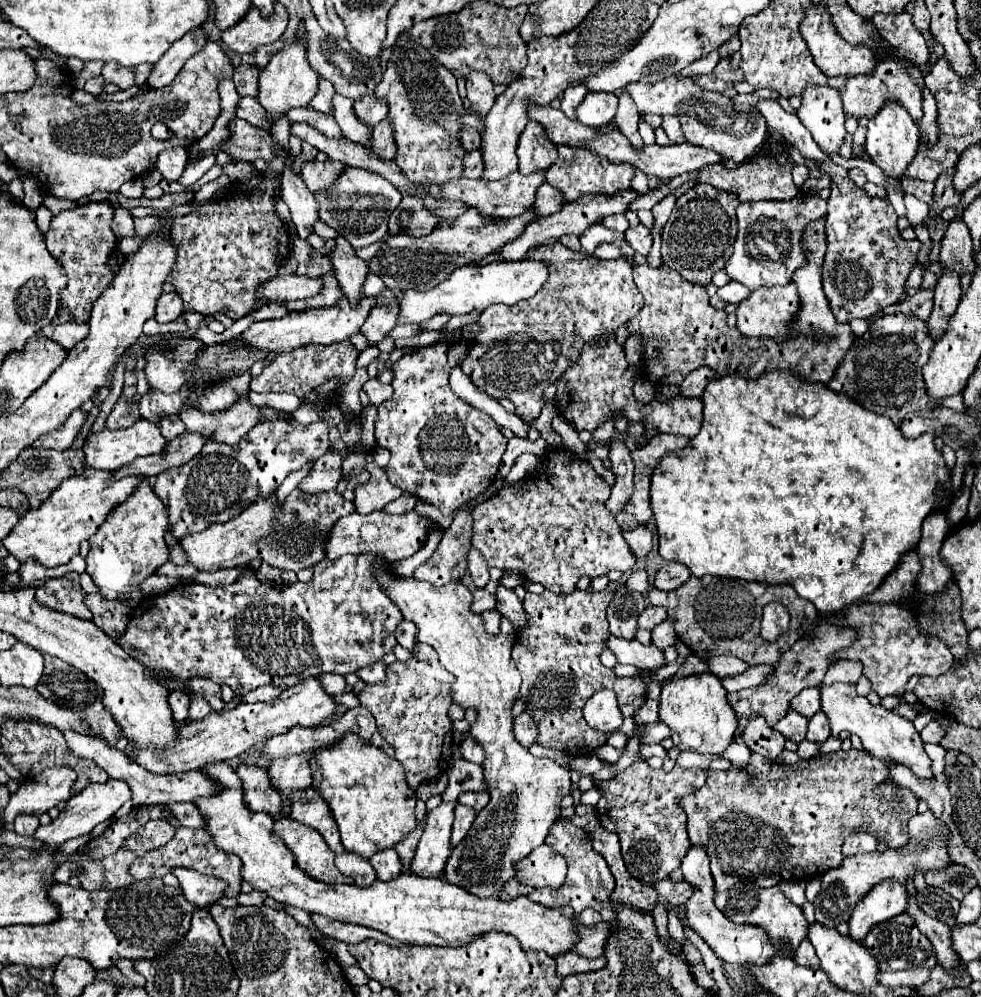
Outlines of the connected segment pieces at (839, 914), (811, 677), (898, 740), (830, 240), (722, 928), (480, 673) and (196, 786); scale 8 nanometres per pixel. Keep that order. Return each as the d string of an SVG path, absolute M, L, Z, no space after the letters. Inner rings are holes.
M926 811L922 815L914 815L908 823L910 841L906 843L906 849L886 849L884 853L872 851L866 855L854 855L844 857L842 865L836 869L828 869L822 875L822 891L814 899L814 911L816 921L828 927L836 927L842 921L850 919L850 913L858 899L866 897L874 885L886 879L894 879L902 885L912 881L916 873L928 873L928 871L942 871L946 869L950 861L950 853L946 853L946 845L942 845L942 837L946 837L946 825L934 817L934 813Z
M826 617L826 621L818 621L818 629L814 629L814 637L802 637L796 641L782 657L780 663L774 669L774 675L766 685L754 687L754 689L742 689L738 693L728 695L730 707L736 711L738 717L738 733L736 739L744 733L746 721L750 717L766 717L766 723L772 727L774 721L780 721L786 715L786 709L790 707L790 701L806 687L818 687L826 675L826 669L830 665L830 655L850 647L854 643L854 629L846 629L844 625L834 625L834 617Z
M834 683L834 685L820 685L820 705L826 717L830 719L830 729L832 735L838 735L840 731L850 731L852 735L858 735L862 739L864 749L882 759L882 761L892 761L892 763L902 763L910 767L920 779L934 777L930 773L930 757L926 755L922 747L920 733L914 729L912 721L906 717L896 715L894 711L882 707L882 705L872 705L864 695L856 693L854 683Z
M766 99L758 103L758 111L766 117L768 127L782 133L782 137L796 145L798 151L808 159L822 161L820 169L832 177L832 193L828 197L828 215L826 215L826 257L822 285L830 301L832 313L838 323L850 323L858 317L872 317L884 307L892 305L904 293L910 271L918 261L922 243L918 239L906 241L896 229L896 213L888 199L870 197L864 189L856 187L848 179L844 167L834 165L816 141L810 137L810 131L798 121L794 113L786 113L776 101ZM878 239L878 241L874 241Z
M690 847L684 861L682 861L682 873L684 873L684 881L690 883L694 887L692 897L686 901L684 905L684 919L686 925L698 933L708 947L728 965L764 965L768 963L774 955L776 949L772 947L770 939L766 937L766 933L756 927L756 925L736 925L732 923L728 917L724 917L724 913L716 907L714 903L714 895L716 895L716 887L712 881L712 873L710 873L710 865L708 865L708 855L704 847Z
M376 565L374 567L374 577L382 585L382 591L394 599L396 607L402 611L404 619L414 621L418 627L416 641L428 643L436 649L442 667L446 667L450 673L454 673L456 681L452 685L452 699L456 705L462 709L476 707L478 709L478 719L474 725L470 725L470 733L474 739L484 747L486 751L486 761L484 761L484 781L490 787L490 803L478 813L474 819L468 835L464 841L460 841L454 849L450 859L446 861L444 869L444 879L448 883L460 885L472 895L478 897L496 897L498 889L512 879L514 873L514 863L518 859L524 859L532 849L540 847L552 825L560 819L560 801L566 793L570 793L570 771L556 765L552 759L540 759L528 753L526 747L522 747L514 735L512 735L512 705L514 699L520 691L520 673L510 657L512 651L512 641L516 637L514 625L506 617L501 619L501 629L498 635L488 635L484 631L480 615L470 611L470 591L462 583L450 583L444 587L434 587L426 581L414 581L414 577L398 577L388 565Z
M68 729L64 733L64 739L66 739L70 751L74 751L78 757L90 759L96 765L100 765L108 773L110 779L126 781L130 785L132 801L134 801L136 807L168 805L168 803L176 803L176 801L194 801L196 797L208 797L208 795L214 795L218 791L216 783L210 781L200 769L190 771L190 773L178 773L178 777L154 775L154 773L146 773L138 763L134 763L130 757L126 757L126 753L110 747L102 737L94 737L94 735L86 735L86 733L70 733L70 729Z

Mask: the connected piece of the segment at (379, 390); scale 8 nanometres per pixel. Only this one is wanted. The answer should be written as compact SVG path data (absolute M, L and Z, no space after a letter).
M378 377L368 379L368 381L364 383L364 387L362 387L362 389L368 393L370 403L372 403L372 405L376 405L376 407L378 407L382 401L386 401L388 397L392 397L392 393L394 393L392 385L384 385L384 383L380 383L380 379L378 379Z

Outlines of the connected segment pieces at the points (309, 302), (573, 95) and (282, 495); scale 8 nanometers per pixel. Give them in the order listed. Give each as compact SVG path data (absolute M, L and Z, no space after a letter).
M332 271L332 273L326 273L322 293L310 297L310 299L288 301L286 307L288 307L288 311L302 311L302 309L312 309L312 307L328 307L328 305L334 305L338 299L342 299L342 289L340 289L338 279L334 277L334 271Z
M576 83L576 85L570 85L566 91L564 91L564 97L562 97L562 111L570 117L570 119L576 119L574 117L574 105L578 105L584 95L588 93L588 89L582 85L582 83Z
M308 463L306 467L302 467L300 471L294 471L286 477L286 481L280 485L280 489L276 491L276 499L278 499L278 505L282 505L282 501L286 501L286 497L298 487L298 483L306 477L306 473L312 469L312 463Z

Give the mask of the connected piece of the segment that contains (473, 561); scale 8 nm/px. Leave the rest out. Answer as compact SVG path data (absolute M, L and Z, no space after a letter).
M472 547L470 553L466 555L466 561L468 561L468 571L472 575L472 581L476 587L484 587L490 577L488 577L488 565L486 561L480 557L480 553L476 553L476 549Z

